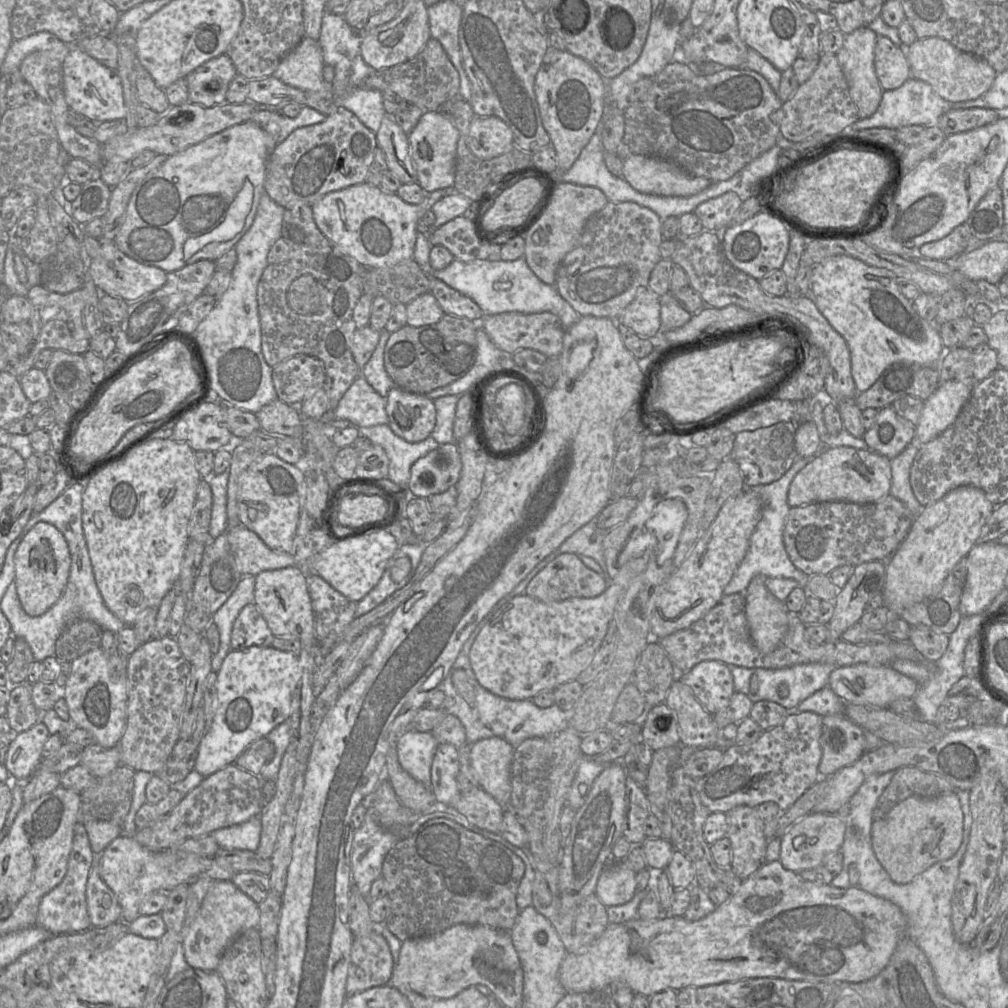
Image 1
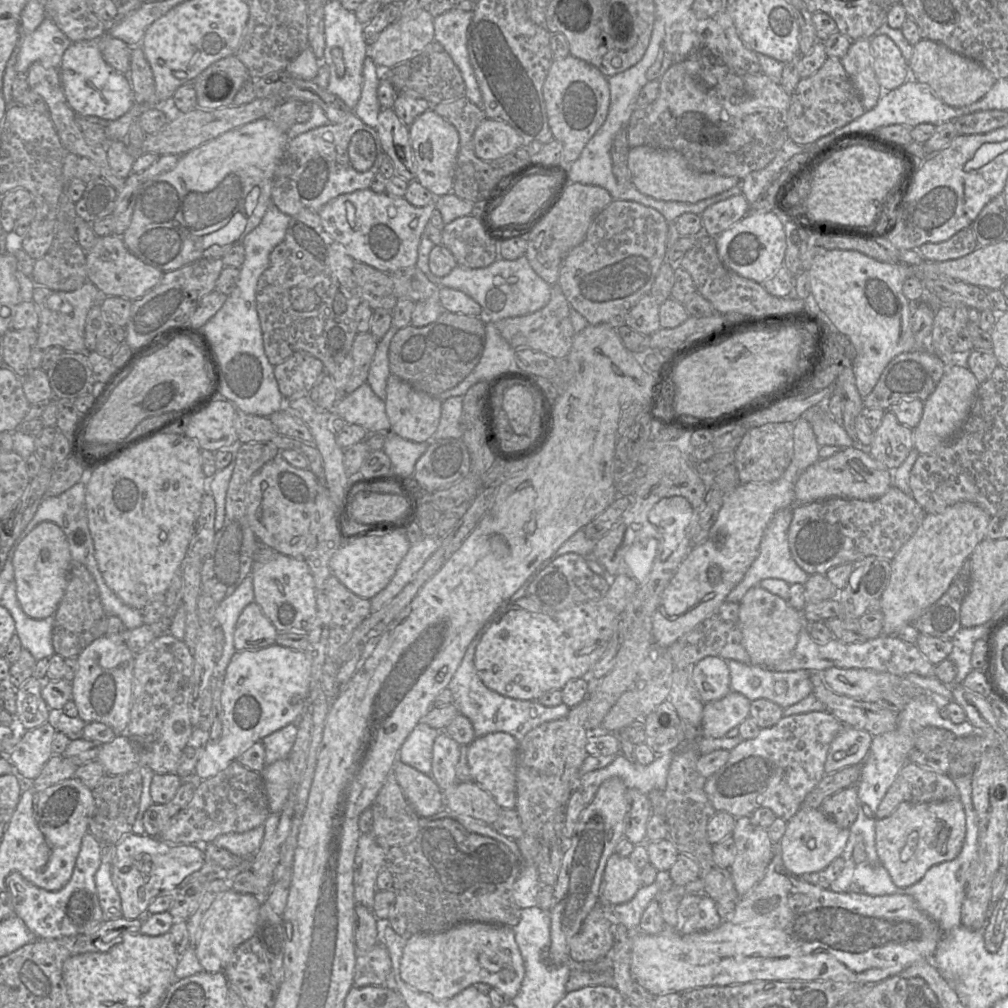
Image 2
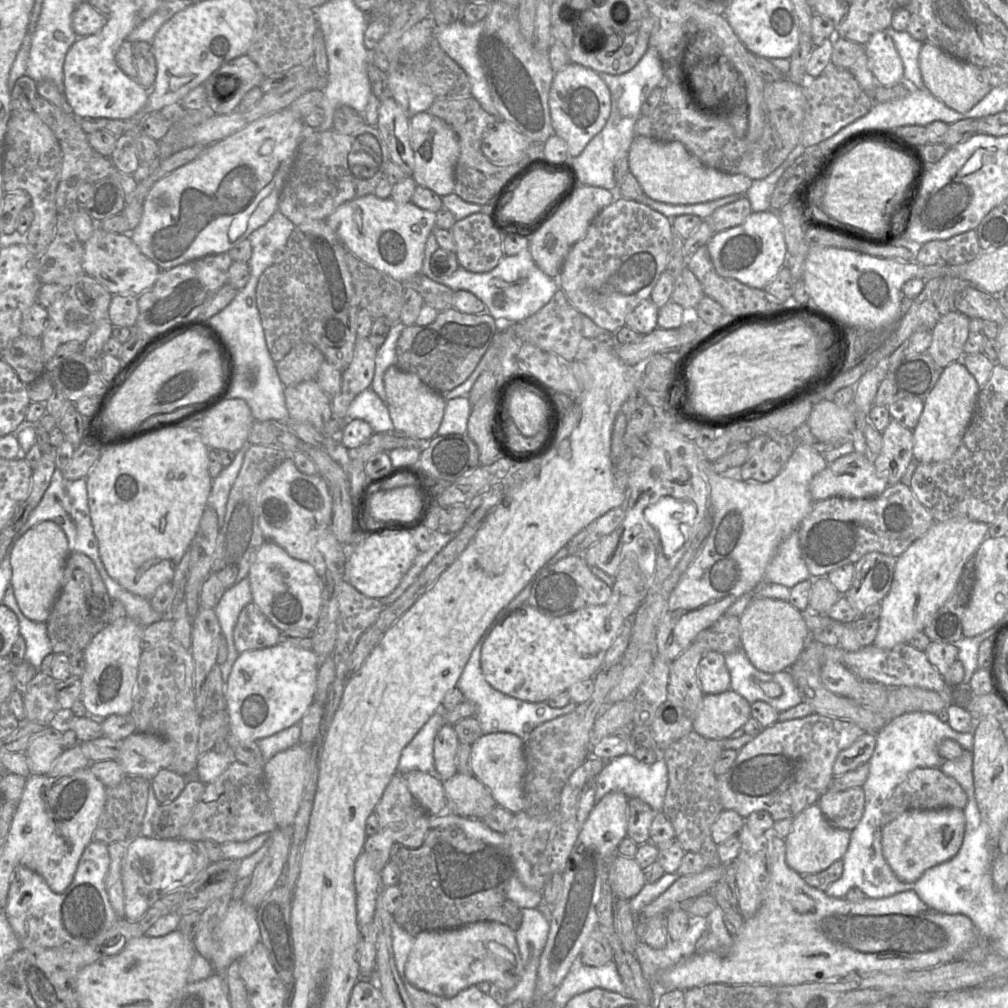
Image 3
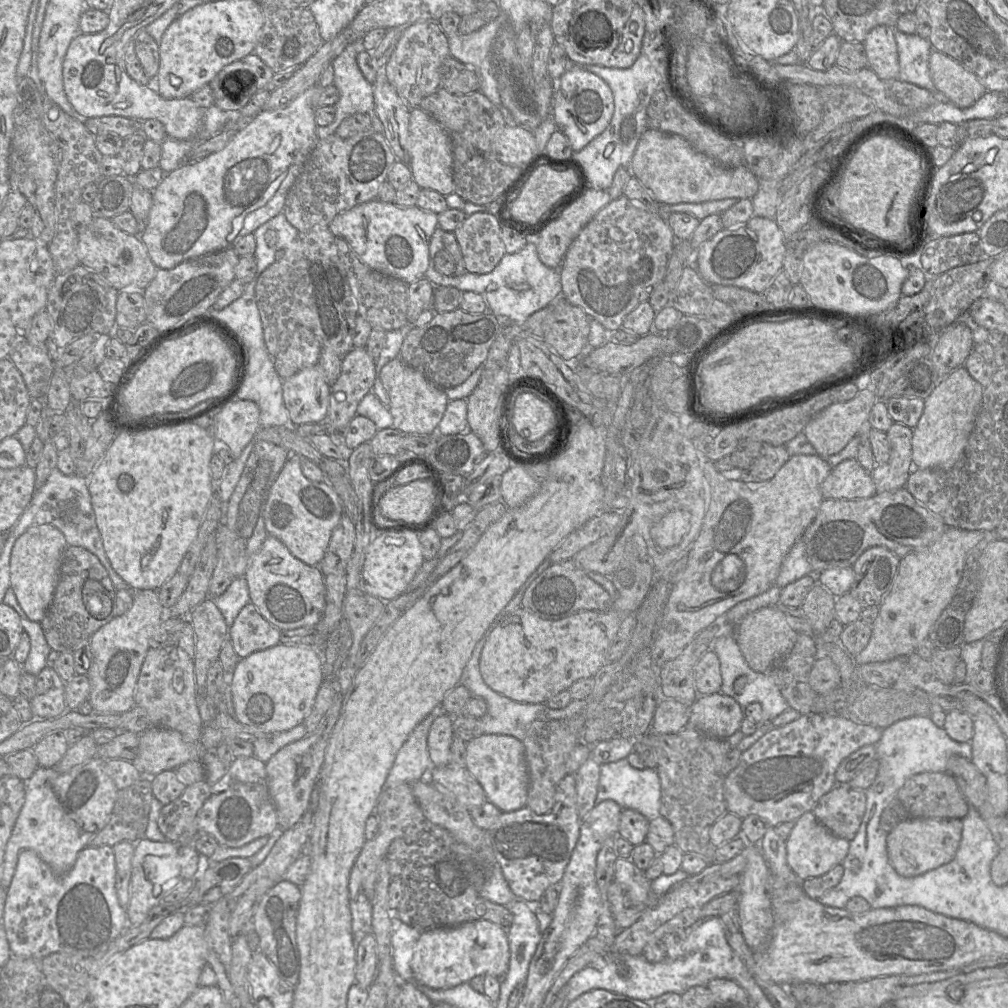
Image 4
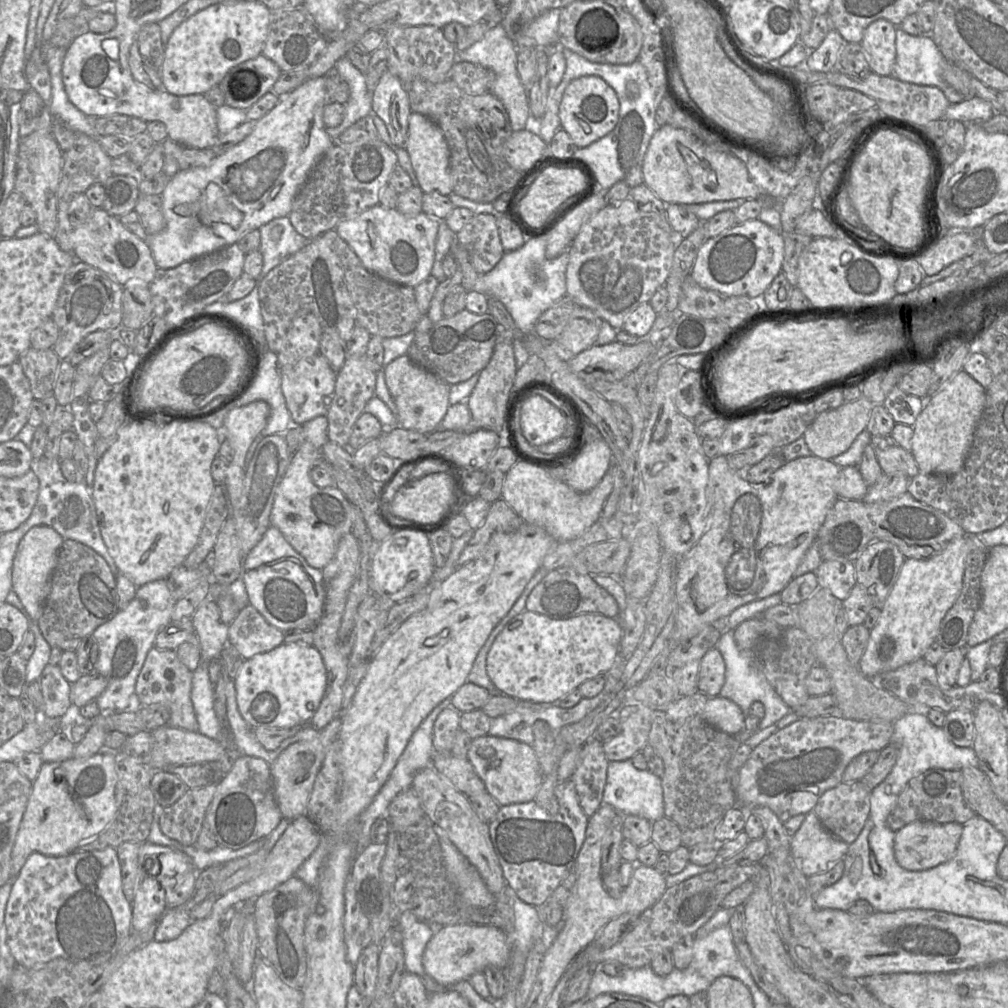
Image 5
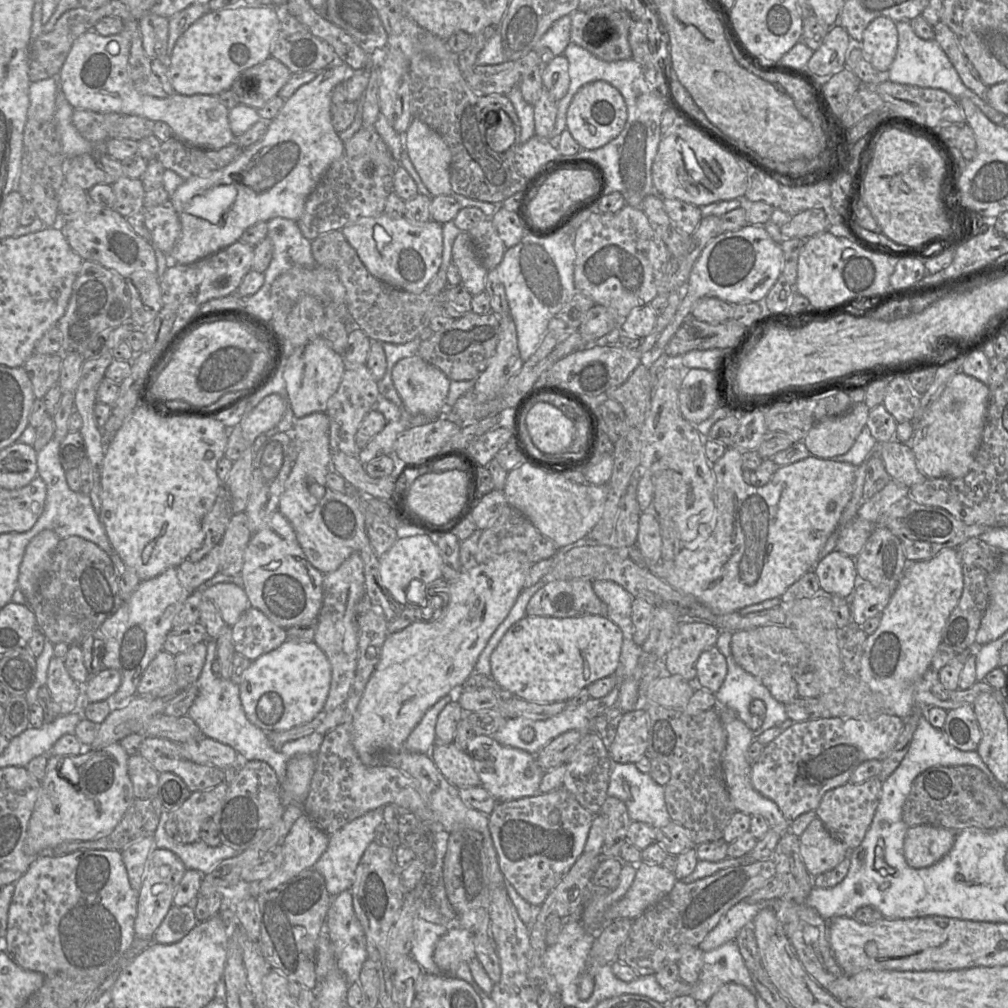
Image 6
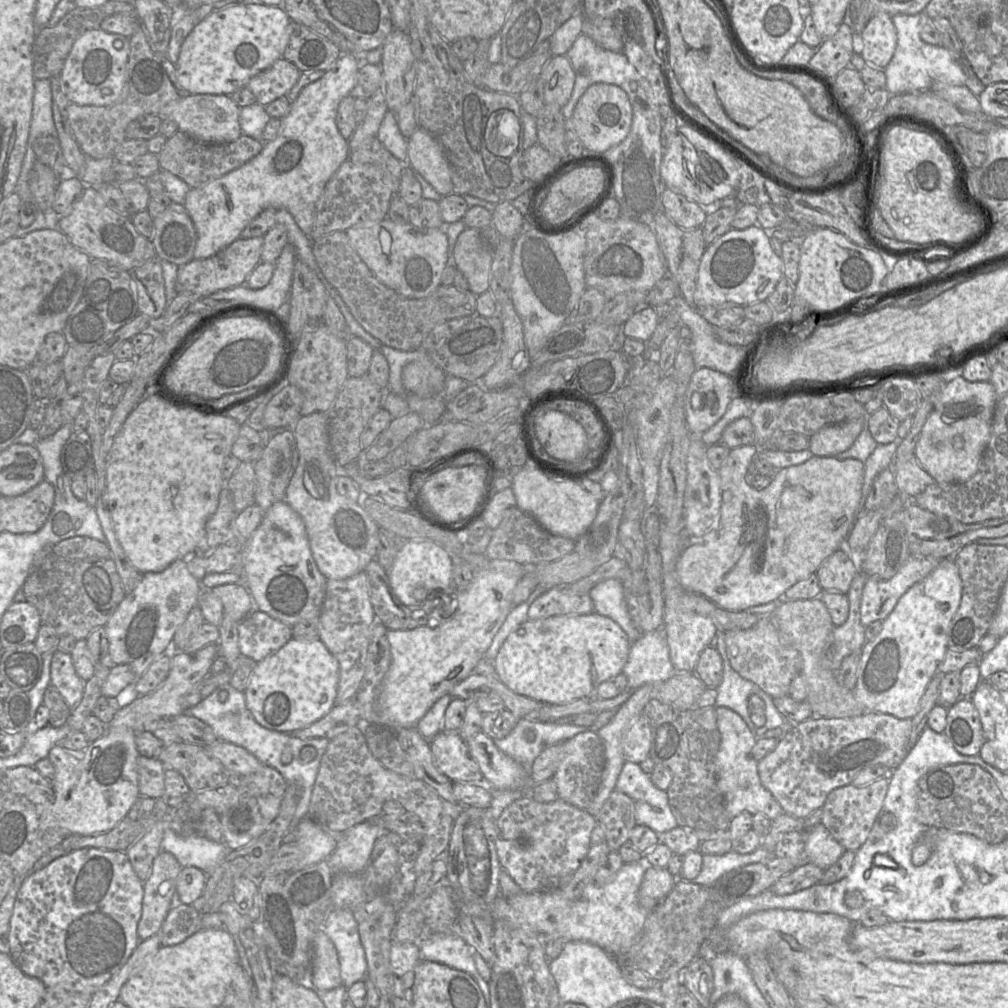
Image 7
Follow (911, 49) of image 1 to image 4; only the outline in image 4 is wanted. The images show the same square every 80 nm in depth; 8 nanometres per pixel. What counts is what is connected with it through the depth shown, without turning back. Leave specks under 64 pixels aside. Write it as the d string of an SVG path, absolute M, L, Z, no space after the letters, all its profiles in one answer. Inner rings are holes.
M935 49L929 58L929 68L936 89L957 107L973 106L988 91L974 73Z

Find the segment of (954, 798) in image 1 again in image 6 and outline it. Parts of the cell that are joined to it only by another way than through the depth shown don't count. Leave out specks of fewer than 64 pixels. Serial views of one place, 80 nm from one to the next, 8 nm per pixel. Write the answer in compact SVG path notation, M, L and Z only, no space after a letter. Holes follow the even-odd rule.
M932 825L909 827L904 839L906 862L916 869L934 865L952 849L959 831Z

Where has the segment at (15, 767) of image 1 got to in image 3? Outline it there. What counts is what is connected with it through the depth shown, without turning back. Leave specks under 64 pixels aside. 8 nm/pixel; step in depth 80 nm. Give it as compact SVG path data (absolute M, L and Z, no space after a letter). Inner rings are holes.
M47 726L24 752L31 774L47 775L55 760L63 753L63 733Z

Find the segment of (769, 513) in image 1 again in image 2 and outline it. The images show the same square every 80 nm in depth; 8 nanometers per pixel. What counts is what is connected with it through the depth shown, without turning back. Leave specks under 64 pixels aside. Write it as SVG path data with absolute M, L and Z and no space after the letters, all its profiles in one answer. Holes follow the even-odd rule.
M793 507L783 508L775 514L761 540L758 557L751 564L741 582L729 593L726 601L740 604L747 591L756 585L760 585L786 601L790 585L805 585L810 575L795 562L788 543L788 529L792 515Z

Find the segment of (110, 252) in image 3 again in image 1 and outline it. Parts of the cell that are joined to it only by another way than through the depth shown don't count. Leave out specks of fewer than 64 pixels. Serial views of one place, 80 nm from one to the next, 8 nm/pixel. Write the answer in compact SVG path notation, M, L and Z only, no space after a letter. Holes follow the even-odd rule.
M101 240L100 252L95 258L91 259L88 272L100 293L121 298L128 303L156 291L167 280L167 273L164 270L141 264L130 258L119 250L114 240Z

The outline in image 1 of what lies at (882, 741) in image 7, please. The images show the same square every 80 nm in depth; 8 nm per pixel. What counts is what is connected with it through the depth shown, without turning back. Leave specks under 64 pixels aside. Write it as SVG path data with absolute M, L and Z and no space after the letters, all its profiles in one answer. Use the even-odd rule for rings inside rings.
M790 711L781 725L764 730L756 741L730 744L721 762L696 780L702 804L711 813L727 813L741 805L757 807L767 801L775 802L781 812L787 810L820 778L822 719L815 712Z

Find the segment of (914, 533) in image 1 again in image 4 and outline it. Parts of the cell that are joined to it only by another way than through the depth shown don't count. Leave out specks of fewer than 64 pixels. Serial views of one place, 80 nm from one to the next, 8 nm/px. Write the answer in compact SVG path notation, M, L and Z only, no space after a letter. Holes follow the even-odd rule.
M948 527L933 544L900 559L892 586L879 606L879 615L872 625L869 643L855 656L857 666L884 662L916 652L950 604L961 580L967 554L984 537L985 531L982 530Z

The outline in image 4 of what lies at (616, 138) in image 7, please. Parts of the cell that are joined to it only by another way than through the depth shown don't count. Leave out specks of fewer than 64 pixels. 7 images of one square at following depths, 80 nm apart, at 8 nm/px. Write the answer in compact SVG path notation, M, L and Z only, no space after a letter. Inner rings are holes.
M572 66L558 79L552 97L552 114L557 129L569 141L574 152L582 150L610 124L614 114L614 98L610 87L597 75L581 66Z

